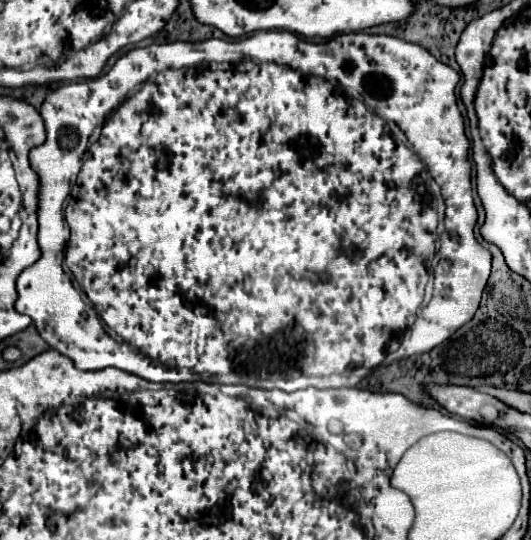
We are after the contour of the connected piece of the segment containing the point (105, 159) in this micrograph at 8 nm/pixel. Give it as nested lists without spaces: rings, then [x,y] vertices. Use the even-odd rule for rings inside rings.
[[[270,30],[270,31],[260,31],[260,32],[256,32],[256,33],[254,33],[254,34],[252,34],[252,35],[251,35],[251,36],[249,36],[249,37],[247,37],[247,38],[245,38],[245,39],[238,39],[238,40],[237,40],[237,41],[236,41],[236,39],[228,39],[228,41],[227,41],[227,39],[206,39],[206,41],[196,41],[196,43],[184,43],[184,41],[176,41],[176,43],[166,43],[166,45],[148,45],[148,47],[142,47],[142,49],[132,49],[132,51],[128,51],[128,53],[126,53],[126,55],[122,55],[122,57],[120,57],[120,59],[118,59],[118,61],[116,61],[116,65],[114,65],[114,67],[112,67],[112,69],[110,69],[110,71],[108,71],[108,73],[106,73],[106,75],[102,75],[102,77],[96,77],[96,79],[86,79],[86,81],[78,81],[78,83],[70,83],[70,85],[62,85],[62,87],[58,87],[58,89],[56,89],[56,91],[52,91],[52,93],[50,93],[50,95],[48,95],[48,97],[46,97],[46,101],[44,101],[44,103],[42,103],[42,107],[40,107],[40,115],[42,115],[42,119],[44,119],[44,127],[46,127],[46,141],[44,141],[44,143],[42,143],[42,145],[40,145],[40,147],[36,147],[36,149],[34,149],[34,151],[32,151],[32,153],[30,153],[30,165],[32,165],[32,169],[34,169],[34,171],[36,171],[36,173],[38,173],[38,179],[40,179],[40,189],[38,189],[38,211],[36,211],[36,215],[38,215],[38,225],[40,225],[40,227],[38,227],[38,245],[40,245],[40,251],[42,251],[42,255],[40,255],[40,259],[38,259],[38,261],[36,261],[36,263],[34,263],[34,265],[30,265],[30,267],[26,267],[26,269],[24,269],[24,271],[22,271],[22,273],[20,273],[20,277],[18,277],[18,281],[16,281],[16,285],[18,285],[18,301],[16,301],[16,309],[18,309],[18,311],[20,311],[20,313],[26,313],[26,315],[30,315],[30,317],[32,317],[32,321],[34,321],[34,325],[36,325],[36,329],[38,329],[38,333],[40,333],[40,337],[42,337],[42,339],[44,339],[44,341],[46,341],[46,343],[48,343],[48,345],[50,345],[50,347],[52,347],[52,349],[56,349],[56,351],[60,351],[60,353],[62,353],[62,355],[68,355],[68,357],[70,357],[70,359],[72,359],[72,361],[74,361],[74,367],[78,367],[78,369],[82,369],[82,371],[100,371],[100,369],[106,369],[106,367],[116,367],[116,369],[122,369],[122,371],[130,371],[130,373],[134,373],[134,375],[140,375],[140,377],[144,377],[144,379],[148,379],[148,381],[158,381],[158,383],[180,383],[180,381],[206,381],[206,383],[242,383],[242,385],[252,385],[252,387],[264,387],[264,389],[284,389],[284,391],[296,391],[296,389],[304,389],[304,387],[318,387],[318,389],[330,389],[330,387],[346,387],[346,379],[348,379],[348,377],[350,377],[350,379],[352,379],[352,377],[358,377],[358,375],[356,375],[356,373],[358,373],[358,371],[364,371],[364,369],[366,369],[366,367],[368,367],[368,369],[366,369],[366,371],[370,371],[370,369],[374,369],[374,367],[378,367],[378,365],[380,365],[380,363],[382,363],[382,361],[384,361],[384,363],[383,363],[383,365],[385,365],[385,366],[388,366],[388,365],[390,365],[390,364],[392,364],[392,363],[393,363],[393,362],[395,362],[395,361],[400,361],[400,360],[403,360],[403,359],[406,359],[406,357],[410,357],[410,355],[418,355],[418,353],[426,353],[426,351],[430,351],[430,349],[434,349],[434,347],[436,347],[436,345],[440,345],[440,343],[442,343],[442,341],[446,341],[446,339],[448,339],[448,337],[450,337],[450,335],[452,335],[452,333],[454,333],[454,331],[456,331],[456,329],[458,329],[458,327],[462,327],[462,323],[468,323],[468,321],[470,321],[470,319],[472,319],[472,317],[474,317],[474,313],[476,313],[476,309],[478,309],[478,303],[480,303],[480,297],[482,297],[482,289],[484,289],[484,285],[486,285],[486,281],[488,281],[488,277],[490,277],[490,261],[492,261],[492,255],[490,255],[490,251],[488,251],[488,249],[486,249],[486,247],[482,247],[482,245],[480,245],[480,243],[478,243],[478,239],[476,239],[476,237],[474,237],[474,225],[476,225],[476,219],[478,219],[478,213],[476,213],[476,207],[474,207],[474,201],[472,201],[472,183],[470,183],[470,177],[472,177],[472,165],[470,165],[470,159],[468,159],[468,149],[470,149],[470,141],[468,141],[468,137],[466,137],[466,131],[464,131],[464,117],[462,117],[462,113],[460,113],[460,109],[458,109],[458,103],[456,103],[456,93],[454,93],[454,89],[456,89],[456,85],[458,85],[458,81],[460,81],[460,75],[458,75],[458,73],[456,73],[456,71],[454,71],[454,69],[452,69],[452,67],[448,67],[448,65],[444,65],[444,63],[440,63],[440,61],[438,61],[438,59],[436,59],[436,57],[434,57],[434,55],[432,55],[432,53],[430,53],[430,51],[426,51],[426,49],[424,49],[424,47],[420,47],[420,45],[416,45],[416,43],[408,43],[408,41],[402,41],[402,39],[398,39],[398,37],[394,37],[394,35],[368,35],[368,33],[342,33],[342,35],[336,35],[336,37],[332,37],[332,39],[328,39],[328,41],[320,41],[320,43],[314,43],[314,41],[312,41],[312,40],[309,40],[309,41],[308,41],[308,40],[307,40],[307,39],[305,39],[305,38],[302,38],[302,37],[301,37],[301,38],[300,38],[300,36],[299,36],[299,35],[297,35],[297,34],[295,34],[295,33],[291,33],[291,32],[289,32],[289,31],[284,31],[284,30]],[[342,87],[344,87],[344,89],[350,89],[350,91],[356,91],[356,93],[358,93],[358,97],[360,97],[360,99],[362,99],[362,103],[350,103],[350,99],[346,99],[346,91],[342,91]],[[94,129],[100,129],[100,137],[98,137],[98,139],[96,139],[96,143],[94,143],[94,145],[90,145],[90,157],[88,157],[88,159],[86,159],[86,161],[84,161],[84,165],[82,165],[82,157],[84,157],[84,153],[86,153],[86,147],[88,147],[88,141],[90,141],[90,137],[92,137],[92,133],[94,133]],[[404,135],[406,135],[406,137],[408,137],[408,143],[410,143],[410,145],[412,145],[412,149],[414,149],[414,155],[418,155],[418,157],[420,157],[420,159],[422,159],[422,163],[426,163],[426,169],[428,169],[428,171],[430,171],[430,175],[432,175],[432,179],[434,179],[434,181],[436,181],[436,183],[438,183],[438,185],[440,185],[440,189],[442,189],[442,197],[444,197],[444,205],[446,205],[446,213],[444,213],[444,233],[442,233],[442,235],[440,235],[440,249],[438,249],[438,259],[440,259],[440,261],[438,261],[438,265],[436,265],[436,269],[434,269],[434,293],[432,293],[432,299],[430,299],[430,303],[428,303],[428,305],[426,305],[426,307],[422,307],[422,309],[420,309],[420,311],[418,311],[418,305],[420,305],[420,303],[422,303],[422,299],[424,299],[424,287],[426,287],[426,281],[428,281],[428,267],[426,267],[426,257],[428,257],[428,253],[426,253],[426,241],[436,241],[436,225],[438,225],[438,215],[436,215],[436,211],[434,211],[434,197],[432,197],[432,195],[430,195],[430,205],[428,205],[428,195],[426,195],[426,189],[422,189],[422,185],[418,185],[418,181],[416,181],[416,183],[414,183],[414,185],[412,185],[412,183],[410,183],[410,179],[408,179],[408,173],[406,173],[406,167],[400,167],[400,161],[398,161],[398,159],[402,159],[402,151],[412,151],[412,149],[410,149],[410,147],[402,147],[402,143],[398,143],[398,139],[406,139],[406,137],[404,137]],[[71,190],[72,190],[72,199],[70,199],[70,205],[68,205],[68,209],[66,209],[66,221],[68,221],[68,225],[70,225],[70,229],[68,229],[68,227],[66,227],[66,221],[64,221],[64,219],[62,219],[62,207],[64,207],[64,202],[65,202],[65,201],[66,201],[66,200],[67,200],[67,199],[68,199],[68,198],[69,198],[69,196],[70,196],[70,195],[71,195]],[[64,249],[66,249],[66,265],[68,265],[68,267],[70,267],[70,271],[72,271],[72,273],[74,273],[74,277],[76,277],[76,281],[78,281],[78,285],[80,285],[80,289],[82,289],[82,291],[84,291],[84,293],[86,293],[86,295],[90,295],[90,297],[84,297],[84,295],[82,295],[82,291],[80,291],[80,289],[76,289],[76,287],[74,287],[74,285],[72,285],[72,279],[70,279],[70,277],[68,277],[68,275],[66,275],[66,273],[64,273],[64,269],[62,269],[62,263],[64,263]],[[218,315],[222,315],[222,321],[216,321],[216,317],[218,317]],[[402,331],[406,331],[406,333],[404,333],[404,337],[402,337],[402,341],[400,341],[400,345],[398,345],[398,350],[396,350],[396,351],[394,351],[394,352],[390,352],[390,351],[388,351],[388,349],[390,349],[390,343],[392,343],[392,341],[394,341],[394,339],[396,339],[396,337],[398,337],[398,335],[400,335],[400,333],[402,333]]]

